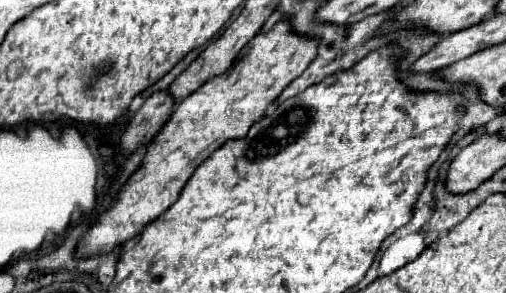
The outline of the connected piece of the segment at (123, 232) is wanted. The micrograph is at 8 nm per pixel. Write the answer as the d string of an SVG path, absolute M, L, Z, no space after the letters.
M282 18L266 34L256 34L224 74L206 80L198 90L180 100L158 138L150 144L142 168L128 180L112 208L108 208L94 228L84 234L78 246L78 256L102 254L118 244L126 244L142 232L144 224L168 210L168 206L178 200L194 170L226 140L246 136L250 126L264 116L266 106L306 70L316 58L318 44L318 38L300 36L294 32L292 22Z

